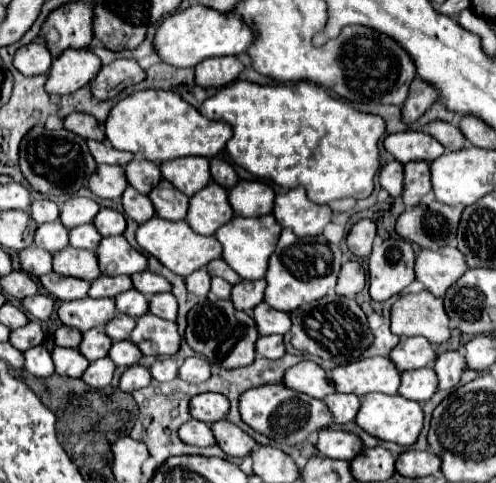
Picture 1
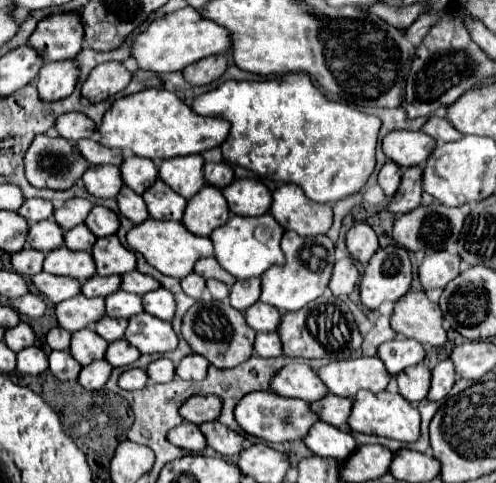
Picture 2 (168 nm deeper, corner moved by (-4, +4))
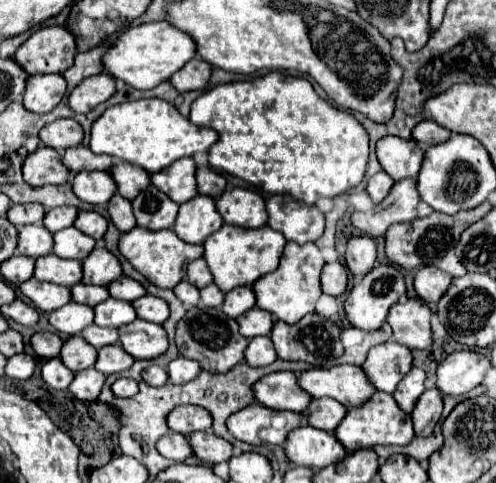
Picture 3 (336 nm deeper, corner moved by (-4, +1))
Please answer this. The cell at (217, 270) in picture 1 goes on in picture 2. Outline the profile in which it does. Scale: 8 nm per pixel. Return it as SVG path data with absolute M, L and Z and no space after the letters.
M205 257L205 259L199 259L195 263L195 269L193 269L197 275L201 275L203 279L217 279L217 281L223 281L227 285L231 285L235 281L235 277L231 277L227 271L223 271L223 267L215 261L215 257Z

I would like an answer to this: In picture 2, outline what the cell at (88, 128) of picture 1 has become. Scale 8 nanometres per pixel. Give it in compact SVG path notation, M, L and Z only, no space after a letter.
M63 113L55 121L55 129L63 139L79 141L95 133L95 123L83 113Z

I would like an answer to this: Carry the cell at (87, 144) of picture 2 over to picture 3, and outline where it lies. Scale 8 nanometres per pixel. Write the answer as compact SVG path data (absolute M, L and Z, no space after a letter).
M75 146L75 148L69 148L69 150L63 150L63 164L67 164L67 168L71 172L111 170L113 158L93 154L91 148L85 148L85 146Z

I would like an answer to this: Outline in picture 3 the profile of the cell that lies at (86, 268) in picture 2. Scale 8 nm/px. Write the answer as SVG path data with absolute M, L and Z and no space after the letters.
M49 254L35 260L35 278L71 288L81 282L83 266L79 260L63 260L55 254Z

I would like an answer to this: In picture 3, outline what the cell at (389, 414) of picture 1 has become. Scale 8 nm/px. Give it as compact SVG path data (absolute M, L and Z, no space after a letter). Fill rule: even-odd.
M375 392L365 404L355 406L347 412L347 416L337 426L335 436L339 438L339 442L343 442L343 446L347 446L349 452L355 452L359 448L373 448L377 444L405 446L415 438L415 430L413 430L411 416L399 408L399 404L395 402L395 398L391 394ZM349 446L353 446L353 448L349 448Z

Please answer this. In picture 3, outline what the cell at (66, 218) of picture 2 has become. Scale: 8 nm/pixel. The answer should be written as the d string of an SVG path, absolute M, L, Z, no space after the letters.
M59 206L59 208L51 208L51 210L47 212L43 224L45 224L45 228L47 228L49 232L55 234L55 232L59 232L59 230L63 230L63 228L73 226L77 214L79 214L79 210L77 210L75 206Z

